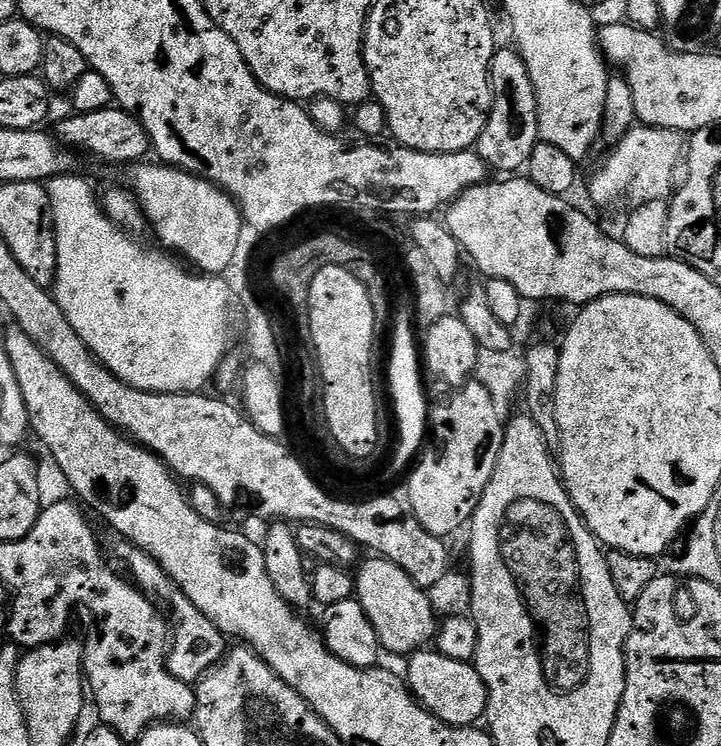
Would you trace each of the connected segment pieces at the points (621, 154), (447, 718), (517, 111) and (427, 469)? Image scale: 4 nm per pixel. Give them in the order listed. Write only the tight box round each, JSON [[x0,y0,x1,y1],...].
[[588,126,686,208],[406,650,488,728],[474,47,541,174],[406,382,506,538]]

